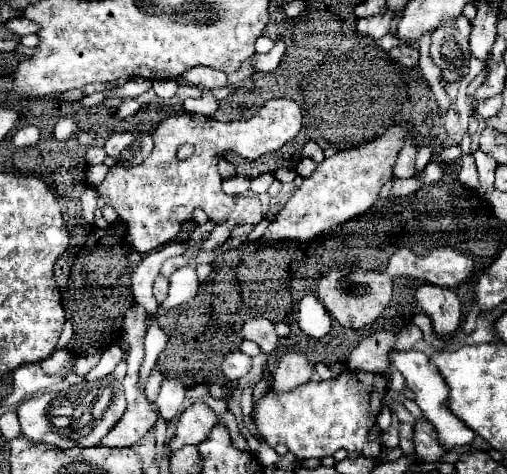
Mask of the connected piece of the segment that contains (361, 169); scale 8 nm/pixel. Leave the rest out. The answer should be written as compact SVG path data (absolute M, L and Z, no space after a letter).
M392 126L382 136L376 136L370 142L354 148L344 148L336 156L320 162L318 168L304 180L304 184L294 190L292 198L278 210L276 218L270 222L258 242L304 244L324 232L330 232L334 226L340 226L364 212L370 212L374 202L378 200L380 188L392 178L392 166L406 136L408 130L404 126Z

